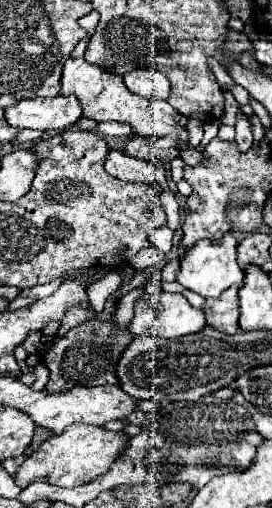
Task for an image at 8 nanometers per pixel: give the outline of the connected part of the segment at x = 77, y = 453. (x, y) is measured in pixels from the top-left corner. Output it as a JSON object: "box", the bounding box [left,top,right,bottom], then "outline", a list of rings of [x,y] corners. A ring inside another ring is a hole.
{"box":[16,424,130,488],"outline":[[[74,424],[66,428],[62,434],[48,438],[32,456],[26,458],[26,462],[18,468],[16,484],[20,488],[26,488],[30,482],[42,482],[42,480],[66,488],[86,484],[110,470],[114,456],[122,452],[122,444],[126,444],[126,440],[130,440],[130,436],[124,432],[108,432],[98,426]]]}

